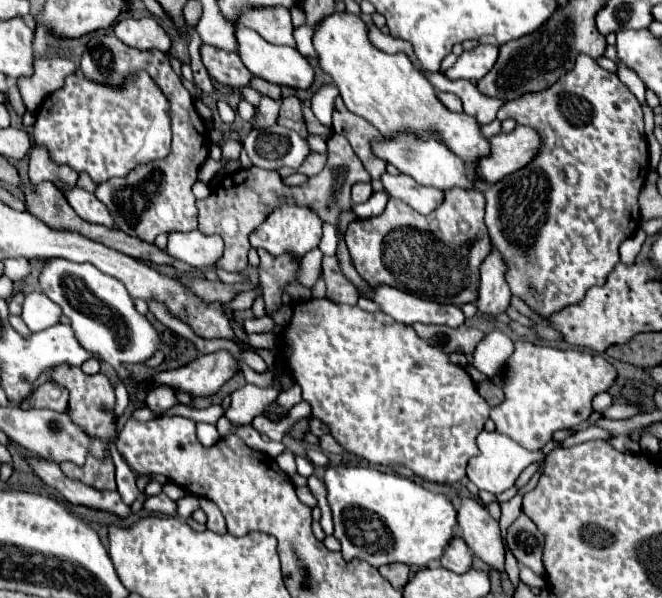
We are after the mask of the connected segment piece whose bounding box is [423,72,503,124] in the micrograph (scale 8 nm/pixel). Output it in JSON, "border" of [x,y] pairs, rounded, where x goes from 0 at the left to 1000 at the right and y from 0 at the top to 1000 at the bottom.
{"border":[[[639,120],[645,124],[645,134],[651,144],[663,154],[681,154],[690,157],[699,171],[702,191],[715,194],[724,207],[736,207],[748,201],[751,184],[760,177],[760,167],[748,167],[739,161],[730,161],[721,144],[708,134],[675,134],[666,120]]]}

